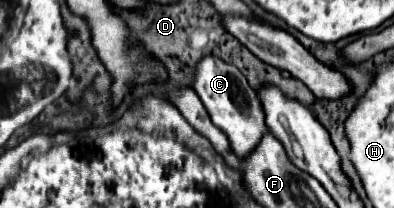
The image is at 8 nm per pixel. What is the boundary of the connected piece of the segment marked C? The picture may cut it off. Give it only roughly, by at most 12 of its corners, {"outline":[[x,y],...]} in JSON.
{"outline":[[206,56],[194,90],[236,156],[268,132],[258,92]]}

